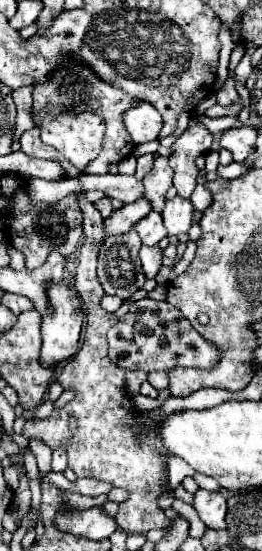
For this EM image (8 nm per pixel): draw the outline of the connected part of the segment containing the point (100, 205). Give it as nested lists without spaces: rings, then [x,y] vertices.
[[[101,198],[101,200],[97,200],[97,202],[95,202],[95,206],[97,206],[97,210],[101,212],[101,216],[103,216],[103,218],[107,218],[113,210],[121,208],[123,204],[121,204],[119,200],[113,200],[113,198]]]

